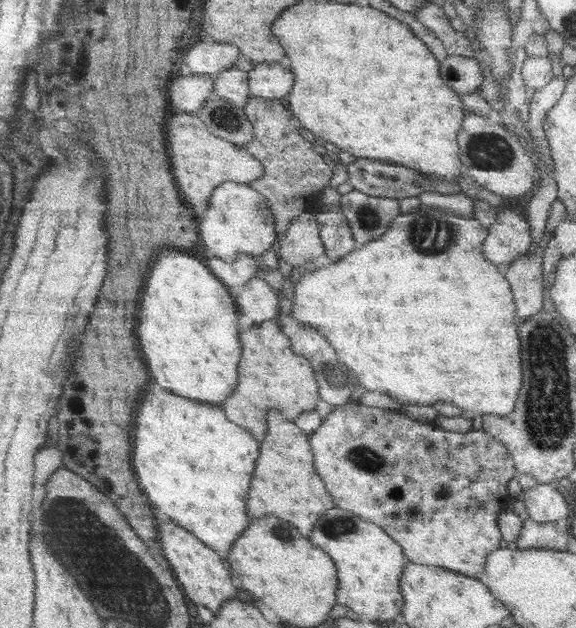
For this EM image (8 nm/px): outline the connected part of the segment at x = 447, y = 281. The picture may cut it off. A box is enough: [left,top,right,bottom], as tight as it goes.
[294,205,524,420]

